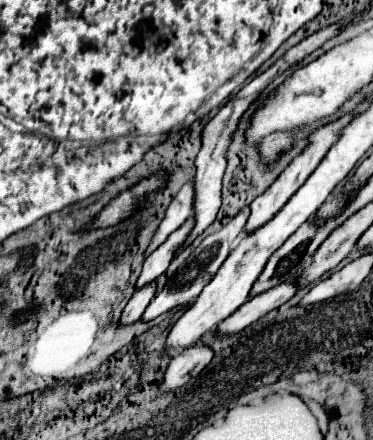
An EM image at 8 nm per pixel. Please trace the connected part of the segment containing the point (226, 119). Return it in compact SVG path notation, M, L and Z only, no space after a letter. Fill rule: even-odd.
M340 21L340 23L334 23L334 25L322 29L322 31L314 33L314 35L302 39L296 47L292 47L290 51L286 51L286 55L280 57L268 71L264 71L262 75L258 75L256 79L252 79L248 85L244 85L244 87L242 87L242 89L240 89L240 91L238 91L238 93L236 93L236 95L234 95L234 97L232 97L220 111L218 111L218 115L216 115L214 119L208 121L208 125L206 125L204 131L202 131L202 149L200 149L200 153L198 153L198 157L196 157L196 179L194 179L196 199L194 199L194 211L192 211L194 227L192 227L192 233L188 233L190 237L188 237L186 245L182 245L182 247L174 253L174 257L180 255L180 253L182 253L182 251L184 251L184 249L186 249L198 235L202 235L204 229L206 229L208 225L212 225L212 221L216 219L216 213L218 213L218 209L220 209L220 201L222 201L222 193L220 193L220 189L222 189L222 175L224 175L224 169L226 169L226 149L228 149L228 145L230 145L230 135L236 131L238 121L240 121L240 117L246 113L246 109L250 107L250 103L258 99L258 95L266 89L266 85L268 85L276 75L280 75L280 73L282 73L284 69L288 69L292 63L300 61L302 57L306 57L308 53L312 53L314 49L318 49L324 41L328 41L330 37L334 37L344 25L346 25L346 23Z

